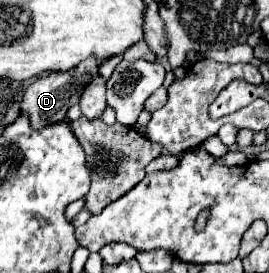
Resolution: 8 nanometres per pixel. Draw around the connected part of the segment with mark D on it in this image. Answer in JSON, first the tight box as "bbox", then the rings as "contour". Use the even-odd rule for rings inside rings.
{"bbox":[21,57,101,129],"contour":[[[89,57],[89,59],[81,61],[81,65],[77,65],[75,69],[69,69],[67,73],[49,73],[45,77],[39,77],[35,83],[31,83],[21,101],[21,113],[27,113],[31,117],[31,127],[41,129],[43,125],[65,119],[67,109],[71,105],[79,103],[85,85],[91,83],[91,79],[95,79],[99,75],[99,65],[101,63],[95,61],[95,57]]]}

